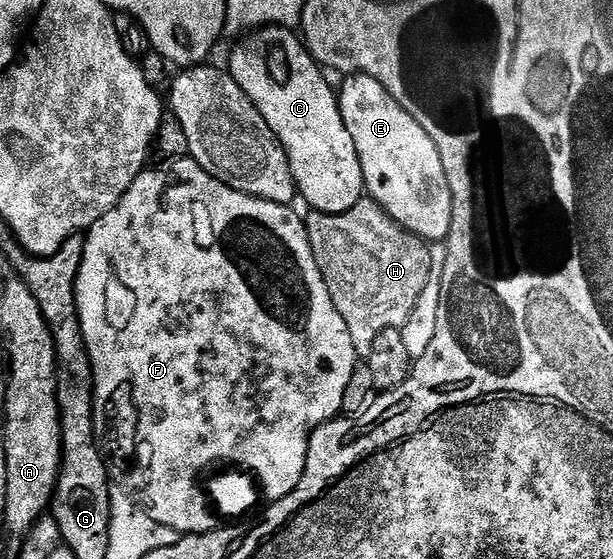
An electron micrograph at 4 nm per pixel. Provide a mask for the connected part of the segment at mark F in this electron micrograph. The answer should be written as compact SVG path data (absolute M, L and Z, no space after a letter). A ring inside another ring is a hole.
M191 157L173 158L164 164L166 164L165 167L160 167L157 171L151 171L151 169L141 171L134 181L134 185L130 185L130 189L126 189L122 201L118 201L118 205L114 205L114 209L110 209L110 213L106 213L94 226L88 228L84 240L82 265L76 278L76 308L80 318L80 332L86 341L86 349L92 366L94 391L98 396L92 400L92 416L94 419L104 419L104 415L108 415L108 419L104 419L104 423L112 423L112 435L116 435L116 447L124 447L124 443L128 443L128 447L132 447L132 439L136 439L136 455L140 455L138 461L140 467L136 467L136 475L132 475L132 499L146 514L154 517L154 521L158 521L158 525L170 525L170 529L189 535L204 535L207 531L219 531L221 526L226 524L228 511L232 511L232 507L244 507L244 511L248 511L248 507L252 507L252 503L256 503L256 499L276 499L276 495L288 495L288 487L292 487L292 483L303 484L305 482L304 470L306 469L306 457L308 456L308 438L323 423L327 423L328 420L337 418L341 414L342 397L346 397L346 385L350 385L350 377L356 371L358 356L354 345L350 341L346 321L342 321L342 315L338 313L338 309L326 289L322 273L314 261L314 253L308 240L308 229L305 220L303 218L299 219L292 212L293 208L291 206L282 203L271 203L246 193L238 193L234 189L222 185L222 181L210 177L210 173L202 170ZM116 387L124 387L124 391L132 391L132 401L128 403L108 403L108 407L104 407L104 402L101 399L109 399L116 391ZM240 491L244 491L244 499L236 499L236 495L240 495Z

